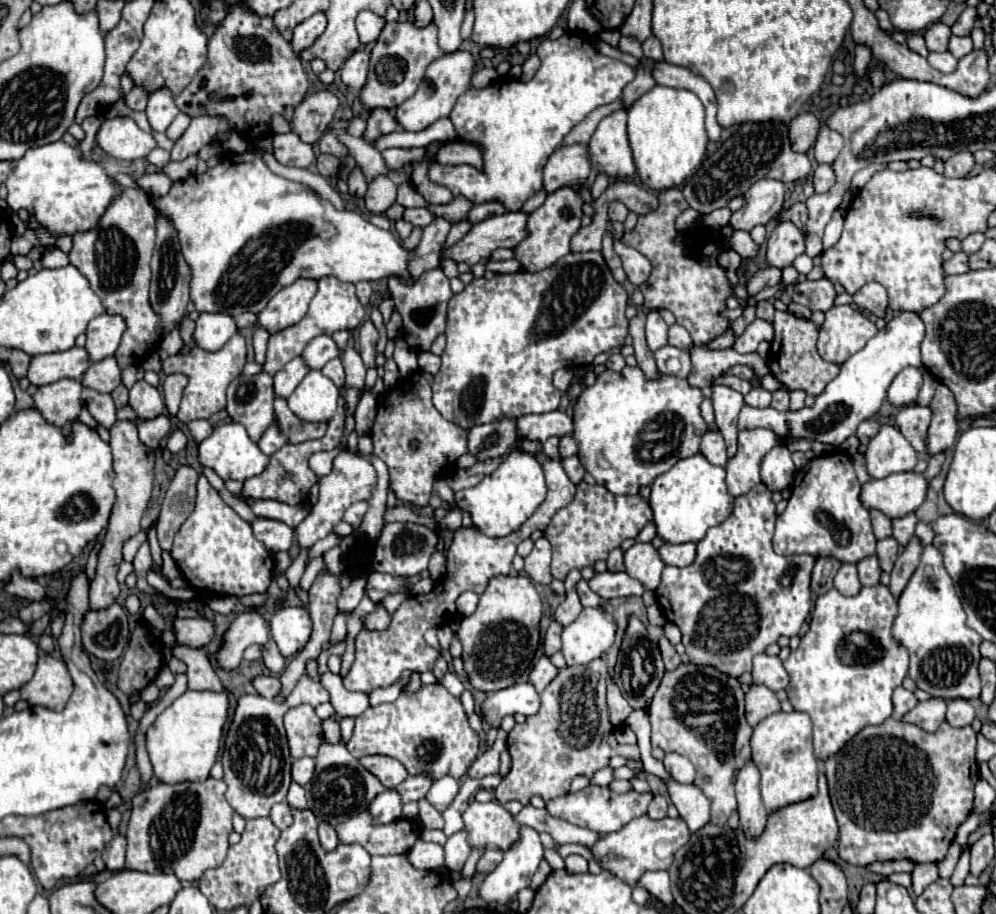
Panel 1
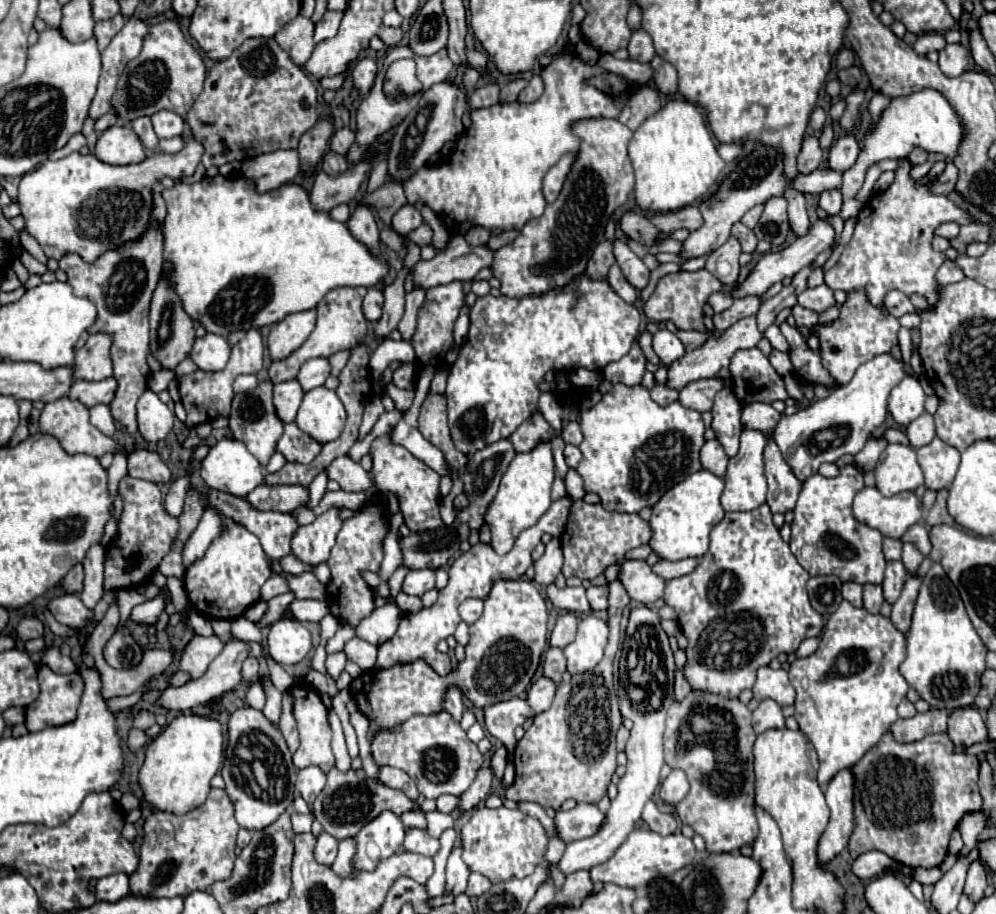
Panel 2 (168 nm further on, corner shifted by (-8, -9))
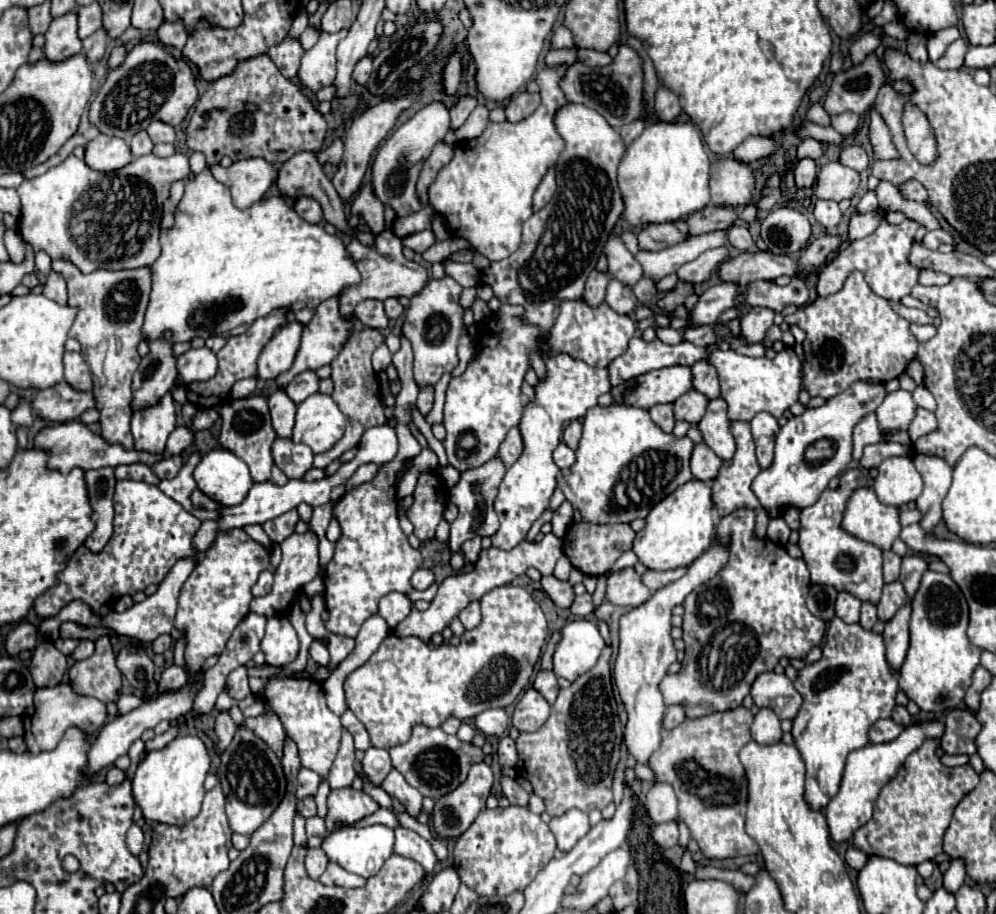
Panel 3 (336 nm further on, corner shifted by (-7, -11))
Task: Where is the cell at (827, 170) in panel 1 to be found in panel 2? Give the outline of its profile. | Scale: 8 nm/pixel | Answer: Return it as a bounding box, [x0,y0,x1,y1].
[820,190,842,214]

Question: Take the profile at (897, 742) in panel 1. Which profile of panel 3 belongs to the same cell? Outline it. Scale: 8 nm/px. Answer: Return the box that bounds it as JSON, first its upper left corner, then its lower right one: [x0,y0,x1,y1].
[851,738,979,866]

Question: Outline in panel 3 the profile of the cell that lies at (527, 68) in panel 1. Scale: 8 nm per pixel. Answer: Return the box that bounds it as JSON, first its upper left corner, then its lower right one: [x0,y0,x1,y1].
[505,92,539,122]

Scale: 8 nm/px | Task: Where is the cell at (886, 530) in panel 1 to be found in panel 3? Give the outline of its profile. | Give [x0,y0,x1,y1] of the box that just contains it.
[883,550,901,582]

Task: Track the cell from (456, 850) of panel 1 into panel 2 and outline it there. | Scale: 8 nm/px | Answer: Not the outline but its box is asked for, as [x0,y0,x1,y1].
[444,848,470,896]

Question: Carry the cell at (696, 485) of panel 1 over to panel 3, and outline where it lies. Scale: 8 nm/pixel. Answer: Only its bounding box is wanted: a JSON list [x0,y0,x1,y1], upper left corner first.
[633,478,715,570]

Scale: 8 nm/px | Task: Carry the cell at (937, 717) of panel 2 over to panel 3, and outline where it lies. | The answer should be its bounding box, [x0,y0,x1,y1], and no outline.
[869,718,905,744]

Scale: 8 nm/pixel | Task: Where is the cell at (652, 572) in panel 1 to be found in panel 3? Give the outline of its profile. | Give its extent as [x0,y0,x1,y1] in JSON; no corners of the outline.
[607,568,653,606]

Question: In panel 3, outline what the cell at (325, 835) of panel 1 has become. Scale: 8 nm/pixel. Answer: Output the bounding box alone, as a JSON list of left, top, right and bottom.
[305,848,329,878]

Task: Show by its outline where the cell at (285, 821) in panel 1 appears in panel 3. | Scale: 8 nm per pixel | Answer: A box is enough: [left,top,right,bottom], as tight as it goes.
[305,816,329,838]

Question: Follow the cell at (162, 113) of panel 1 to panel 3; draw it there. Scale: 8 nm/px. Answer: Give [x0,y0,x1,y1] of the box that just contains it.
[147,120,175,144]

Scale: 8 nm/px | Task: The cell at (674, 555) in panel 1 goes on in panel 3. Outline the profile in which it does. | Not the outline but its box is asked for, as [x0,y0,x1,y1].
[641,568,687,592]

